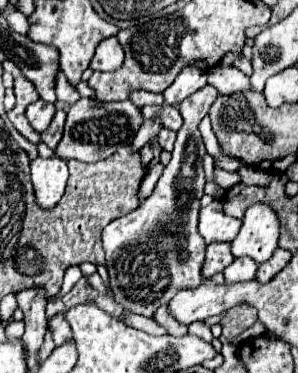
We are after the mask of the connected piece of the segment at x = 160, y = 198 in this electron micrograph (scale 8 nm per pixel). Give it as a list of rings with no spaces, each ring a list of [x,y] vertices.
[[[207,84],[180,104],[180,114],[182,114],[184,124],[178,130],[172,158],[170,158],[168,166],[164,168],[154,192],[146,200],[142,200],[136,210],[112,220],[102,230],[102,246],[106,252],[106,268],[108,268],[108,276],[110,276],[108,288],[114,296],[114,300],[134,314],[152,316],[154,310],[162,304],[168,304],[170,298],[174,298],[174,294],[178,290],[194,288],[204,282],[200,268],[202,268],[206,244],[202,242],[202,236],[198,234],[198,210],[200,210],[200,198],[204,196],[204,184],[206,184],[204,168],[202,168],[202,158],[206,154],[206,148],[202,144],[198,124],[208,114],[216,96],[218,96],[218,90],[214,90]]]

